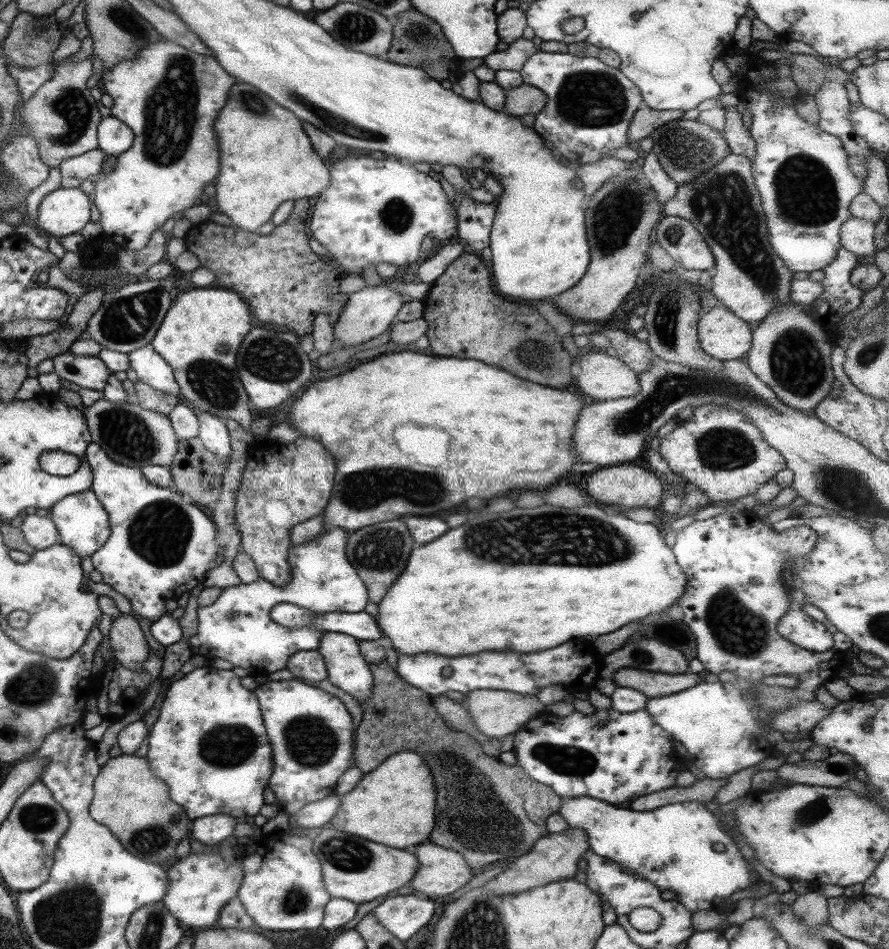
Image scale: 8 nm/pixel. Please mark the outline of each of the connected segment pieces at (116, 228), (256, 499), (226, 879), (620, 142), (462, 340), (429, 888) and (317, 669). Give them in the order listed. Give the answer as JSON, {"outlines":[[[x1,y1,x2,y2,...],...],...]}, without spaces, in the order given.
{"outlines":[[[162,38,153,44,145,44,131,60,121,60,109,69,101,68,99,86,113,99,109,114,125,123,134,135,131,147,116,156,113,171,99,173,91,192,100,214,98,223,103,235,117,248,143,248,151,233,161,228,175,212,195,205,194,201,200,198,205,184,217,176,219,140,213,136,213,124,235,82,235,78,231,78,210,54,195,54]],[[297,437,289,444,258,438,249,448,241,482,235,492,233,523,239,531,239,547,254,562,263,583,283,586,291,580,287,550,289,530,317,514,329,502,336,474,333,456,315,438]],[[218,845,211,846,213,850,202,854,187,852,167,870,166,890,163,896,165,910,177,920,183,928,207,930,214,928,219,910,236,896,238,886,243,877,241,862,225,862,219,855]],[[537,51,529,56,518,70,522,82,545,93,547,100,543,108,535,114,534,132,547,141,553,151,567,158,572,165,597,162,609,156,609,152,622,146,633,146,627,142,627,127,631,123,635,111,646,106,642,101,639,89,619,72,603,64,597,57,575,57,569,53]],[[464,251,447,264,443,274,431,283,427,296,423,298,421,317,427,322,425,336,429,340,429,350,437,356,477,360,541,386,561,388,571,382,569,371,574,359,562,348,561,339,555,335,550,325,547,326,547,321,539,316,539,312,529,306,523,306,519,310,517,308,519,306,505,302,503,298,493,294,491,274,484,260,478,255]],[[419,844,409,849,419,862,411,888,431,901,462,888,475,874,457,852,437,848,435,844]],[[315,650,294,652,287,658,285,669,296,678,311,682,319,682,327,678,323,657]]]}

